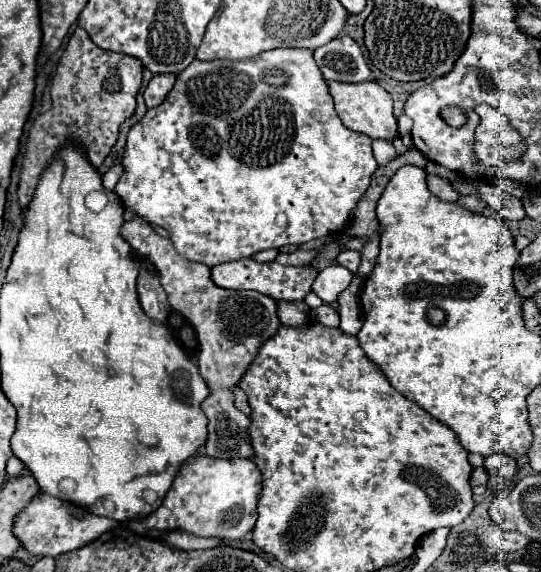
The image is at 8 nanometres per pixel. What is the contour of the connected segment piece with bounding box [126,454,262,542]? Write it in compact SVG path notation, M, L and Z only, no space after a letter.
M194 456L188 464L184 464L184 468L180 470L180 474L176 476L170 492L166 494L162 506L150 514L144 520L134 520L130 524L126 524L126 528L144 534L150 528L156 530L184 530L196 536L218 536L222 540L240 540L246 536L246 532L250 532L256 524L256 506L258 506L258 498L262 492L262 474L256 468L254 462L250 460L210 460L208 456Z

